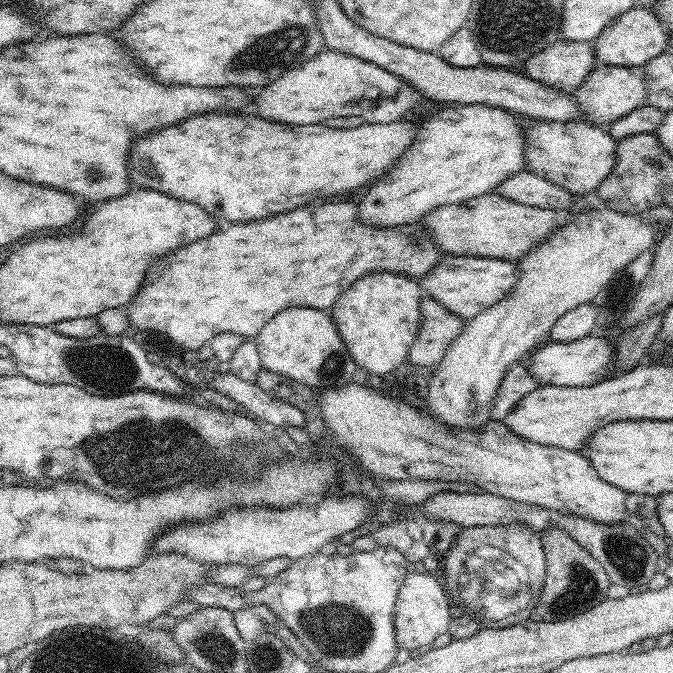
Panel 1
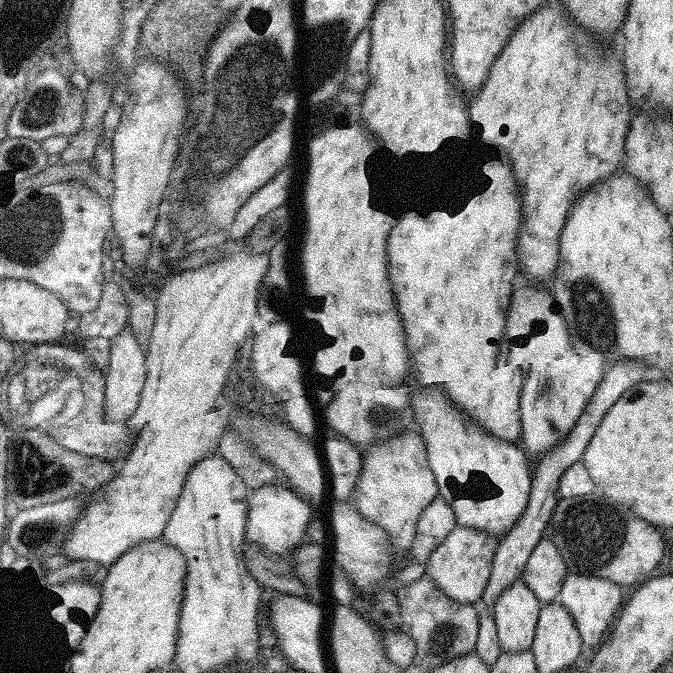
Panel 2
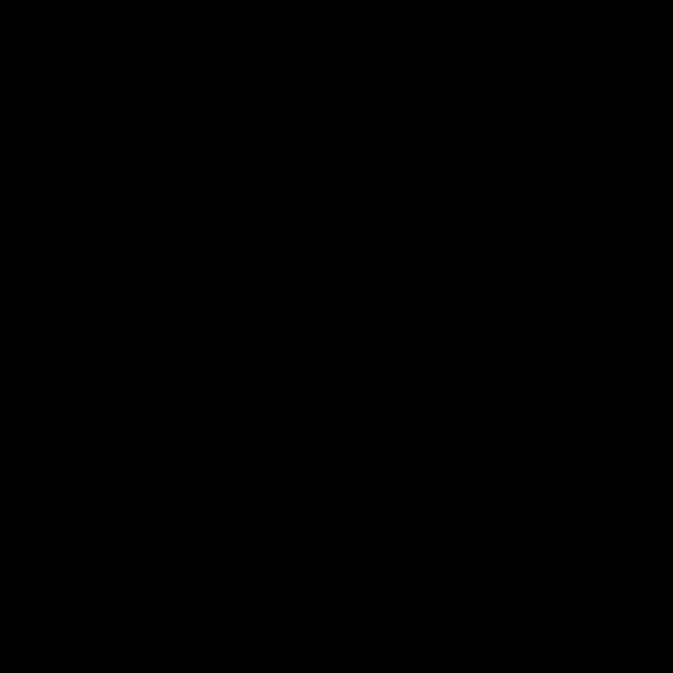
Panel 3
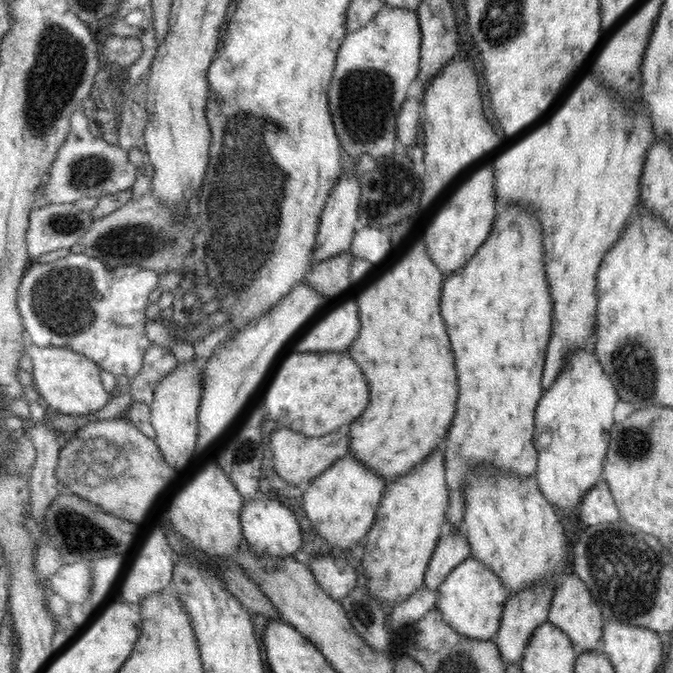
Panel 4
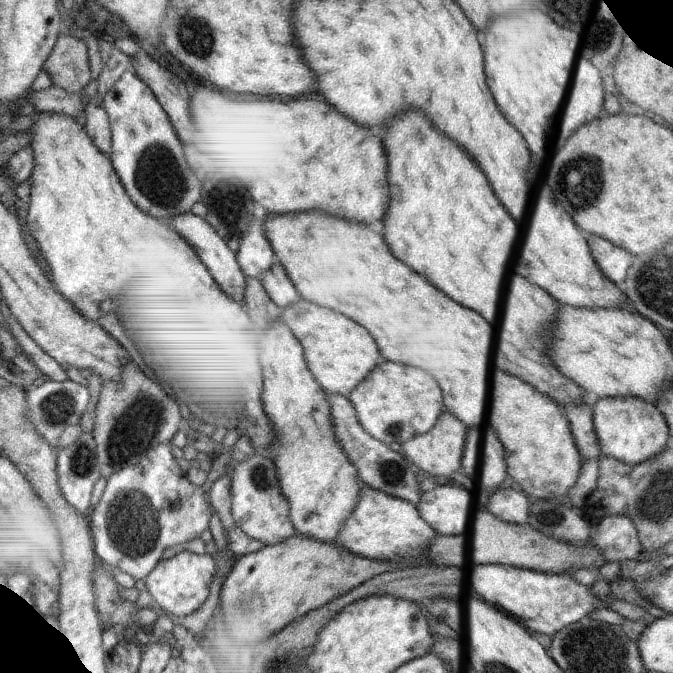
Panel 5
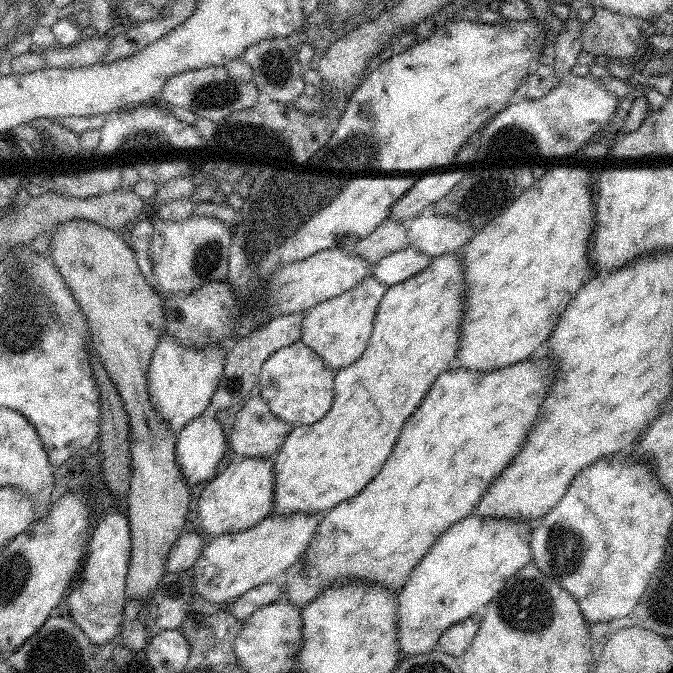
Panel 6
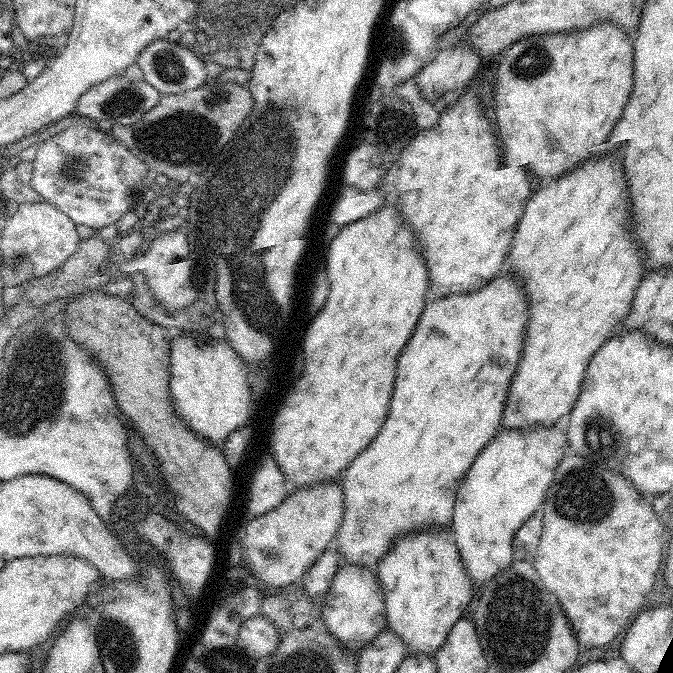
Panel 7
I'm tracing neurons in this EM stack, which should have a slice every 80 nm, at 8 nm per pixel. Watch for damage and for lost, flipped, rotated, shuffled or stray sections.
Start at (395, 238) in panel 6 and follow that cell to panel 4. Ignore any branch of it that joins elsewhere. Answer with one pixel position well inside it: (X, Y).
(330, 279)

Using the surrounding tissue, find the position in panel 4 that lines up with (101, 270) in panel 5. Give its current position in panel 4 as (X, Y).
(252, 94)

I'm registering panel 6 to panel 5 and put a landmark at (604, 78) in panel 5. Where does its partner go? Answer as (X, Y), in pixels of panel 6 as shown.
(624, 615)

